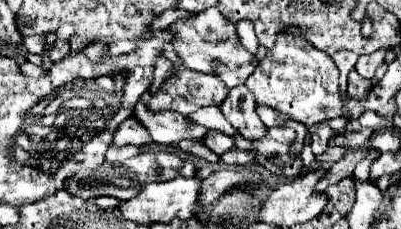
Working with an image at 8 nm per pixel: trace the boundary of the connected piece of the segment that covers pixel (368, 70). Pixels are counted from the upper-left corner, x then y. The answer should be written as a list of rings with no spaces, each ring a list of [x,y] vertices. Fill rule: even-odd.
[[[378,50],[374,54],[368,54],[368,56],[360,56],[358,62],[356,62],[356,72],[362,76],[362,78],[374,78],[376,70],[384,64],[384,50]]]

